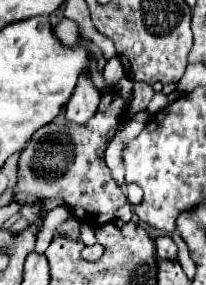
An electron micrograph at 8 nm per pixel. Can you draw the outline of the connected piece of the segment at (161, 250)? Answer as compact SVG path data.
M159 236L155 238L155 246L157 246L157 256L159 258L177 258L177 246L169 236Z

